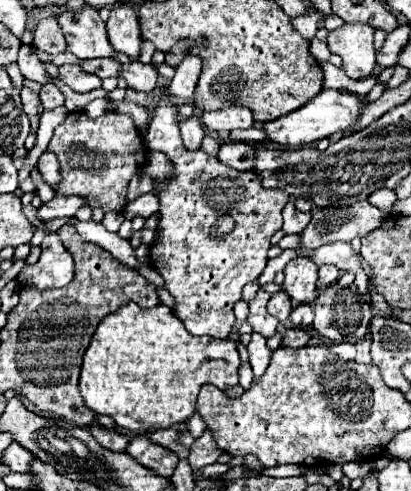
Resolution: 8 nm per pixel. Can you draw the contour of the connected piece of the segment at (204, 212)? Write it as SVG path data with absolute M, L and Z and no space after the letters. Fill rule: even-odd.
M163 89L161 103L155 109L155 115L151 119L149 131L145 135L145 145L151 151L165 153L167 159L173 163L167 185L157 191L157 197L161 203L159 205L159 225L157 225L157 237L155 237L153 245L149 247L149 263L163 277L167 291L175 299L173 313L183 321L185 329L191 335L229 339L233 325L235 325L233 305L241 299L243 287L247 283L255 281L263 273L263 269L267 265L267 251L271 247L271 237L275 231L281 229L281 225L283 225L281 211L289 203L291 197L285 195L285 191L263 189L261 179L257 179L257 175L253 175L253 171L237 171L207 153L187 151L185 145L181 143L181 135L179 135L177 107L169 103L167 89ZM228 213L229 217L233 217L233 221L235 221L233 231L227 235L221 235L221 237L211 235L211 229L217 219Z

